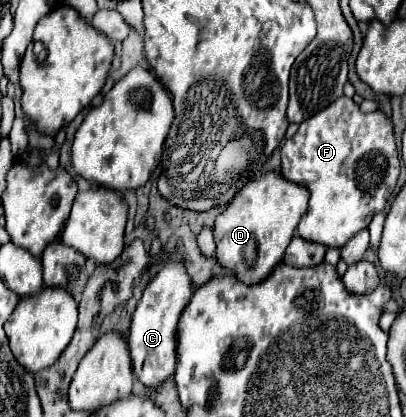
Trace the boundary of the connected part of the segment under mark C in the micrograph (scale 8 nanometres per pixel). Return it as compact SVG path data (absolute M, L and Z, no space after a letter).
M169 261L157 275L147 283L143 297L137 303L133 321L129 327L129 353L133 361L133 371L139 381L147 387L159 387L163 381L173 377L175 371L175 347L177 347L177 323L193 295L191 277L181 261Z

